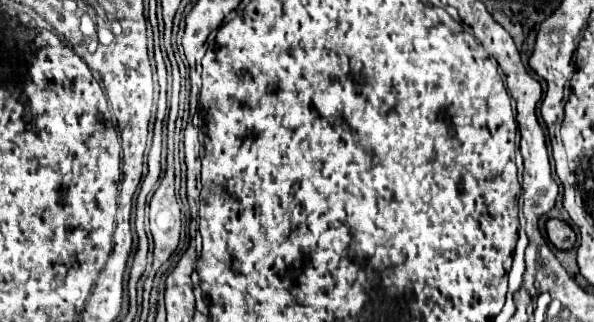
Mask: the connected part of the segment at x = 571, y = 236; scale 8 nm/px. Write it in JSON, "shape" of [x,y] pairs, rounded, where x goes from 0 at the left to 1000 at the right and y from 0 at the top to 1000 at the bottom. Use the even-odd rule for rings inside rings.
{"shape":[[[926,677],[919,689],[919,727],[923,727],[923,745],[943,776],[963,770],[966,745],[970,745],[966,714],[949,683],[939,683],[939,677]]]}

